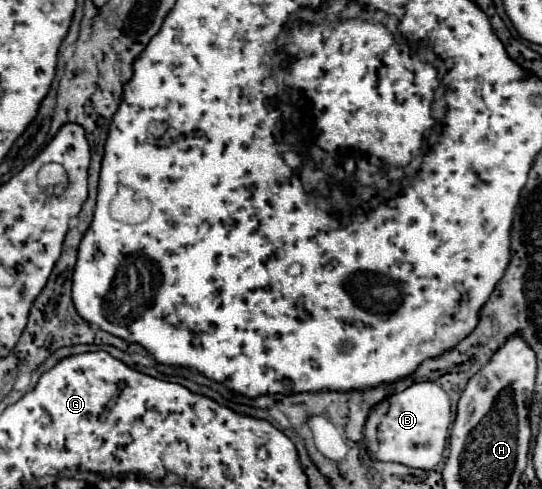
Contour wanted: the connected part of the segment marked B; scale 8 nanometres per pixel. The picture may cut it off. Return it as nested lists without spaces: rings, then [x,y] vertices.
[[[414,383],[408,389],[388,397],[372,409],[372,415],[364,427],[366,447],[374,459],[394,461],[416,469],[432,469],[441,461],[450,427],[450,397],[448,393],[432,383]]]

